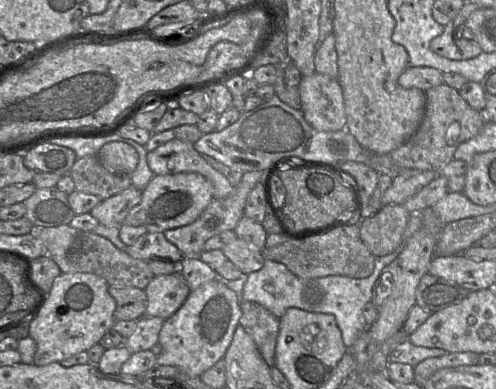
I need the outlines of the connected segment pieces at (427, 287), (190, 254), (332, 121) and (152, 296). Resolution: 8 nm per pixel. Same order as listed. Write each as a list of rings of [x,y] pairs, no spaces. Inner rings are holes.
[[[427,273],[420,279],[415,300],[416,305],[434,313],[460,303],[471,292],[471,290],[463,288],[455,282]]]
[[[261,171],[243,173],[240,184],[230,196],[224,199],[213,199],[197,220],[186,226],[166,230],[163,232],[165,238],[182,252],[183,257],[199,259],[202,252],[204,252],[204,245],[207,240],[225,231],[235,229],[244,216],[244,208],[250,192],[259,182],[262,182],[262,176],[263,172]]]
[[[314,72],[302,77],[299,93],[304,118],[314,129],[326,132],[346,129],[343,91],[337,78]]]
[[[180,273],[155,276],[144,291],[147,295],[145,316],[163,320],[173,316],[190,293]]]

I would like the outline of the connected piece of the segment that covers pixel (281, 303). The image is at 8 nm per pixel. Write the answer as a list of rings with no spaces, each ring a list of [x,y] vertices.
[[[421,213],[411,214],[400,246],[390,254],[376,257],[374,271],[366,278],[355,279],[347,276],[327,276],[308,283],[294,275],[285,265],[265,260],[263,267],[259,271],[252,272],[236,280],[230,280],[225,285],[231,290],[244,286],[242,292],[243,300],[263,306],[278,319],[289,308],[298,308],[304,311],[326,313],[334,316],[342,333],[343,342],[346,348],[349,348],[354,345],[358,336],[367,328],[363,309],[367,304],[371,303],[373,287],[382,270],[397,258],[405,248],[409,238],[421,228],[421,225]]]

